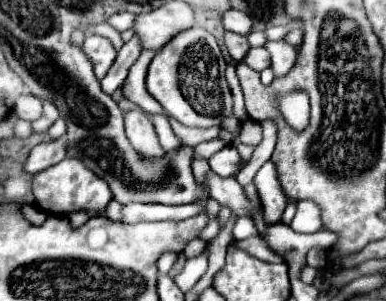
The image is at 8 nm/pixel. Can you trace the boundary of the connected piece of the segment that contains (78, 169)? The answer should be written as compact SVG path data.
M66 158L60 164L34 174L32 190L34 190L36 206L42 208L46 214L54 214L54 216L60 214L68 216L70 212L78 212L78 210L104 212L112 200L112 192L108 184L102 178L94 176L94 172L90 172L78 158Z

